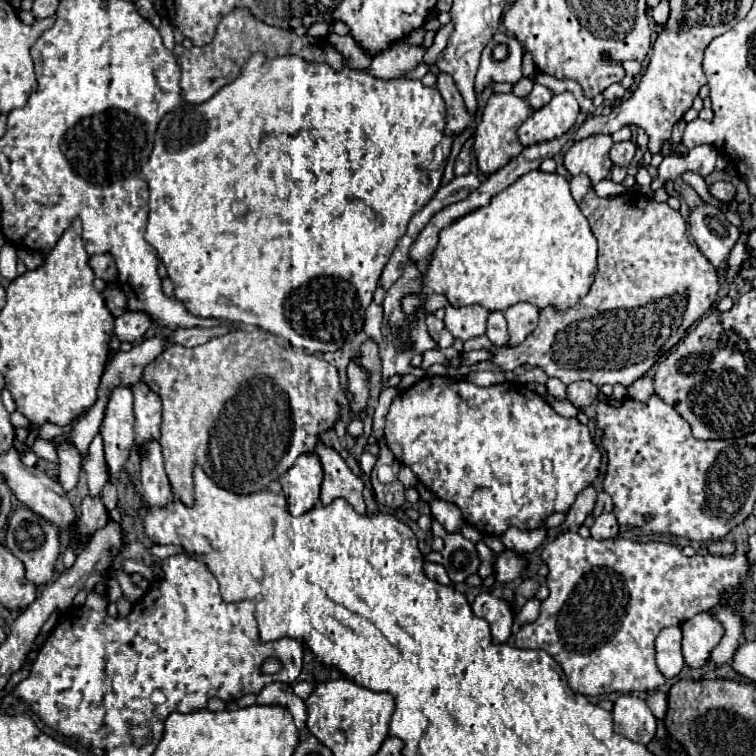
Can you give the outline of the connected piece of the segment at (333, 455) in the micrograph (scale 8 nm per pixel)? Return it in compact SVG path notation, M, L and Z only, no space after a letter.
M323 443L317 445L317 453L325 471L323 483L321 483L321 503L329 505L333 499L341 497L345 499L359 515L365 515L365 503L363 503L363 481L353 475L353 471L347 467L347 463L341 459L337 451L331 447L325 447Z

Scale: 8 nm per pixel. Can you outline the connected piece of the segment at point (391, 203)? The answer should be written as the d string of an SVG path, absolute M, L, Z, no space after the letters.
M255 53L251 57L251 61L247 61L243 67L241 67L241 73L235 81L231 81L229 85L225 85L221 91L217 91L209 101L205 103L199 103L199 105L185 105L185 107L177 107L173 111L169 111L159 127L157 127L157 133L155 133L155 145L153 145L153 151L151 151L151 157L149 157L149 163L143 167L143 179L147 181L149 185L149 193L151 193L151 199L149 199L149 223L147 223L147 241L157 249L159 253L159 259L163 261L165 269L167 269L167 275L173 279L175 283L175 297L179 301L185 303L185 307L197 315L197 317L215 317L215 319L225 319L225 321L231 321L231 323L245 323L245 325L255 325L263 331L269 331L277 337L283 337L285 341L291 343L293 349L305 349L309 353L325 353L325 351L339 351L343 347L349 347L351 341L355 339L355 335L361 335L363 333L363 321L365 321L365 309L367 305L373 301L373 293L379 285L379 277L381 277L381 271L383 267L387 265L391 253L393 253L393 247L397 245L397 241L405 235L407 231L407 223L409 219L421 211L425 207L425 203L435 195L435 191L439 189L441 185L441 171L427 171L429 163L433 161L433 149L439 145L439 141L443 139L443 129L445 129L445 103L441 99L441 93L437 91L437 87L423 87L421 81L411 81L411 79L389 79L389 81L383 81L383 79L377 79L373 77L369 71L353 71L349 67L343 67L343 71L333 71L329 65L315 65L315 63L305 63L303 59L297 59L295 55L285 55L285 57L277 57L273 61L265 61L265 55L263 53Z

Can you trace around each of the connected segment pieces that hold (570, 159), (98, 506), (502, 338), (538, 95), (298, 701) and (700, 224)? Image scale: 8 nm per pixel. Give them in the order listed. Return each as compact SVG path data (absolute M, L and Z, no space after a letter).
M595 133L585 139L579 139L573 143L573 147L567 151L563 163L571 175L585 173L589 175L591 183L599 183L605 179L613 167L609 159L609 149L613 145L611 135Z
M85 497L81 503L81 517L79 517L79 531L93 533L109 521L107 509L101 503L101 497Z
M491 311L487 317L487 337L495 345L507 345L509 335L507 335L507 323L501 311Z
M535 83L535 85L533 85L533 91L531 91L529 97L527 97L527 101L529 101L529 105L531 105L533 109L537 109L537 107L543 107L545 103L549 103L551 97L553 97L553 93L551 93L545 85Z
M271 683L263 687L263 691L257 695L259 705L279 705L287 707L293 715L293 723L297 727L297 733L307 729L307 707L301 697L293 693L293 687L289 683Z
M713 205L695 207L689 217L691 235L699 251L717 267L727 269L727 257L739 239L739 229Z

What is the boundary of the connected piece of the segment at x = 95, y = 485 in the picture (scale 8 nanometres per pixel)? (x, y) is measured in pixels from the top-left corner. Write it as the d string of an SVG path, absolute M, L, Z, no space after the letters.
M97 435L91 445L89 445L89 453L87 453L87 461L83 463L83 471L87 475L87 483L89 483L89 493L91 495L99 495L103 485L109 479L107 473L107 465L103 459L103 439L101 435Z

